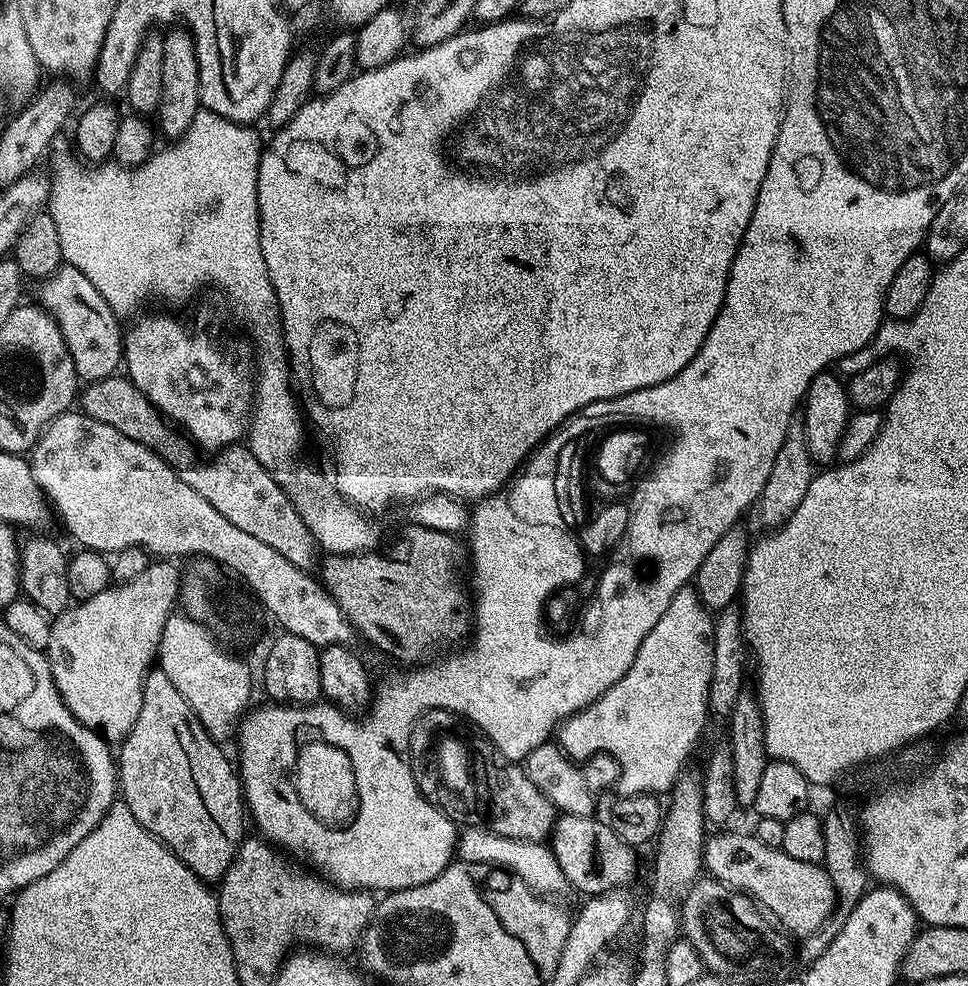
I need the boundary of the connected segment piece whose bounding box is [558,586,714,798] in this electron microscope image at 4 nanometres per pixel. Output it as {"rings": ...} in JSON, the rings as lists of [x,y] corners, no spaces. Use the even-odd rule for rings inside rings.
{"rings":[[[695,587],[678,590],[662,618],[658,618],[654,630],[642,638],[642,646],[638,646],[638,654],[634,662],[630,662],[630,670],[626,670],[626,674],[622,674],[622,678],[602,694],[602,698],[560,725],[558,745],[565,756],[577,762],[589,760],[599,752],[613,756],[620,768],[620,777],[616,779],[614,788],[620,791],[617,793],[621,797],[667,793],[685,771],[684,763],[710,719],[708,691],[714,663],[713,619],[713,613],[704,607]]]}

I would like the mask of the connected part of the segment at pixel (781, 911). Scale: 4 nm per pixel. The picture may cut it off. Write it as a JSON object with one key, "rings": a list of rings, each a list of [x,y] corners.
{"rings":[[[724,832],[721,836],[709,835],[704,846],[704,868],[711,879],[756,901],[789,937],[803,938],[814,934],[837,907],[836,891],[824,867],[798,862],[798,858],[790,858],[790,854],[782,849],[758,842],[755,834]]]}

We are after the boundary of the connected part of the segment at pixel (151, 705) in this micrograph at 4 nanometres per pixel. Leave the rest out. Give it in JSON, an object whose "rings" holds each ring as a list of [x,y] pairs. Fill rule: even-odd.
{"rings":[[[153,670],[145,675],[138,722],[134,722],[130,734],[124,737],[119,748],[118,792],[130,814],[134,814],[136,821],[161,844],[165,844],[184,865],[194,870],[199,880],[223,880],[241,840],[246,836],[246,804],[242,799],[240,777],[233,761],[231,764],[227,754],[220,749],[223,747],[206,734],[186,698],[178,694],[174,682],[170,682],[164,672]]]}

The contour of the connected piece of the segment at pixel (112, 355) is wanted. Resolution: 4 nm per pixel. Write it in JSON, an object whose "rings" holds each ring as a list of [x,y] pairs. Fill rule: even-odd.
{"rings":[[[63,263],[39,288],[38,303],[58,322],[62,338],[70,350],[70,358],[74,358],[77,377],[81,381],[91,382],[117,375],[121,371],[124,355],[122,324],[114,310],[106,306],[106,298],[98,294],[98,286],[94,286],[82,270]]]}

